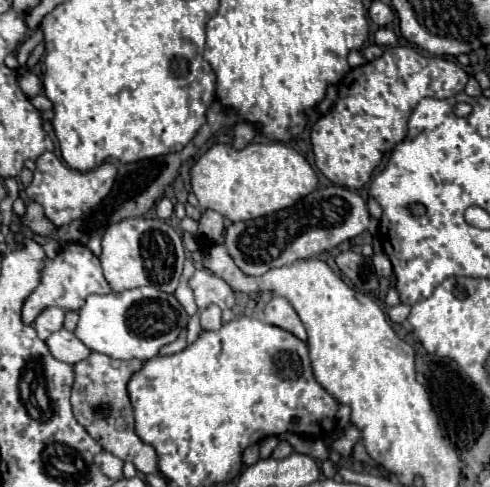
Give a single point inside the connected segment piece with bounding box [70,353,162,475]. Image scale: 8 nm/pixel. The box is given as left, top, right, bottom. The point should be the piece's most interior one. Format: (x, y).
(100, 402)

